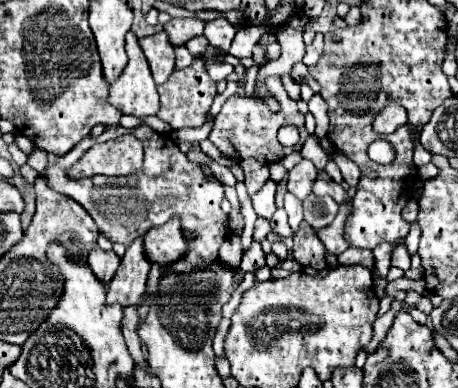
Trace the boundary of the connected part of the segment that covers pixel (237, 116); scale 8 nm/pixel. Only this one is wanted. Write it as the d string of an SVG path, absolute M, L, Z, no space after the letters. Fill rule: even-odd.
M266 78L264 80L264 86L268 88L268 92L274 96L274 100L280 104L280 110L278 112L272 112L268 106L266 106L266 102L262 100L262 98L258 98L256 94L252 94L252 96L230 96L228 100L226 100L226 104L222 106L222 110L220 110L220 114L214 118L214 126L212 126L212 132L210 132L210 142L222 152L222 154L226 154L228 158L232 158L232 160L246 160L246 158L254 158L254 160L258 160L258 162L262 162L262 164L270 165L272 162L278 162L278 160L282 160L284 156L288 156L290 152L294 152L294 150L300 150L300 146L304 144L304 140L306 140L306 136L308 136L308 132L306 132L306 128L304 128L304 116L302 116L302 112L298 110L298 106L296 106L296 102L286 94L286 90L284 90L284 86L282 86L282 82L280 82L280 78ZM288 124L294 124L298 130L300 130L300 142L296 144L296 146L292 146L292 148L288 148L288 146L282 146L280 142L278 142L278 138L276 138L276 134L278 134L278 130L282 128L282 126L288 126Z

